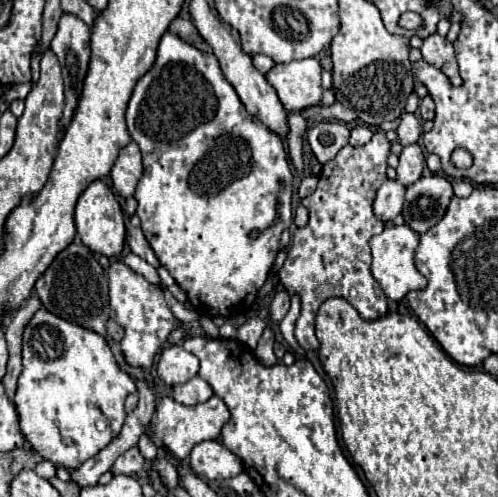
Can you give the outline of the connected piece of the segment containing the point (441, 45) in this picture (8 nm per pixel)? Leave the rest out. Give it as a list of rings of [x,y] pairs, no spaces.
[[[431,34],[429,38],[423,40],[421,54],[423,54],[423,60],[441,68],[455,86],[461,84],[461,78],[457,78],[457,62],[453,54],[453,44],[447,38],[439,34]]]

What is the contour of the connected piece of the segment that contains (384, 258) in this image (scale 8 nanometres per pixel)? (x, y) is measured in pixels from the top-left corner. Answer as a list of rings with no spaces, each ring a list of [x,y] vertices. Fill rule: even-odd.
[[[387,224],[385,230],[377,236],[373,236],[369,240],[371,246],[371,254],[373,254],[373,264],[371,264],[371,272],[375,276],[375,280],[379,282],[381,290],[385,292],[385,296],[389,300],[401,300],[405,298],[411,290],[423,290],[427,286],[425,276],[421,276],[413,264],[413,254],[415,248],[419,244],[419,234],[415,230],[411,230],[407,224],[395,226],[395,224]]]

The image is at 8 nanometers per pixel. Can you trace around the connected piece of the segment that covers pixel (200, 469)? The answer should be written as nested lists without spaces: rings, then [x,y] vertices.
[[[207,440],[197,444],[191,450],[189,464],[191,470],[205,480],[233,478],[243,470],[241,460],[233,452],[225,450],[225,446],[217,440]]]

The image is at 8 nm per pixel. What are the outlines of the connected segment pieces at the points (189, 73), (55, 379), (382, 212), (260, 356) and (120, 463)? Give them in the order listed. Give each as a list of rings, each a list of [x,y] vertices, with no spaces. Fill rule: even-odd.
[[[165,32],[161,36],[155,64],[151,66],[151,70],[145,76],[139,78],[139,82],[133,90],[133,96],[131,96],[129,106],[127,106],[127,128],[129,128],[131,138],[141,148],[143,166],[145,166],[143,178],[139,180],[137,190],[135,190],[135,198],[139,202],[137,216],[141,218],[143,234],[145,234],[147,242],[151,244],[155,256],[159,258],[161,266],[165,266],[169,270],[169,274],[175,278],[175,282],[187,292],[187,298],[195,306],[199,316],[207,316],[207,318],[227,316],[227,318],[231,318],[231,316],[237,316],[237,314],[245,314],[251,308],[251,304],[255,302],[255,296],[257,296],[259,288],[263,286],[263,282],[267,280],[267,274],[269,274],[269,270],[275,262],[275,256],[279,252],[279,236],[281,236],[283,228],[291,226],[291,222],[293,222],[293,212],[291,212],[293,174],[289,170],[289,162],[287,162],[287,154],[283,150],[281,138],[275,132],[271,132],[257,116],[253,116],[245,110],[243,102],[239,100],[235,88],[223,76],[219,62],[213,54],[197,50],[195,46],[183,42],[177,34],[171,34],[171,32]],[[219,110],[229,110],[229,120]],[[217,114],[219,114],[219,122],[211,122]],[[253,232],[257,232],[255,238],[251,236]]]
[[[39,308],[23,332],[23,372],[15,394],[21,434],[33,450],[55,466],[79,468],[105,448],[125,422],[123,402],[133,394],[133,378],[117,364],[107,340],[83,326]]]
[[[385,180],[377,190],[377,198],[373,204],[373,212],[377,214],[377,218],[381,218],[383,222],[389,222],[397,214],[401,214],[403,196],[405,196],[403,184],[399,184],[397,180]]]
[[[267,326],[257,342],[257,348],[255,348],[255,356],[257,360],[263,364],[263,366],[275,366],[279,364],[277,356],[273,354],[273,342],[275,342],[275,332],[271,326]]]
[[[137,448],[133,450],[127,450],[125,454],[121,454],[121,458],[117,458],[117,462],[111,466],[111,472],[117,476],[117,474],[135,474],[143,468],[143,456],[139,454]]]

